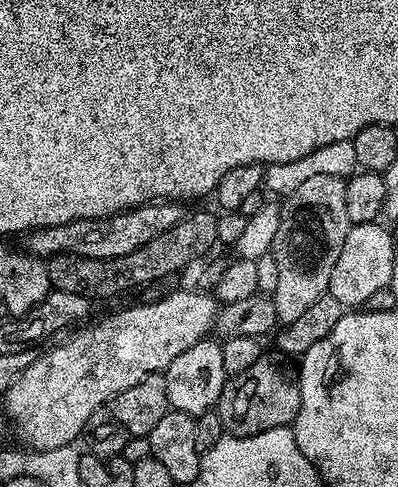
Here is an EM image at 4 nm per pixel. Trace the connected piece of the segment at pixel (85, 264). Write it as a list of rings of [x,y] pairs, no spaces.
[[[199,210],[196,214],[188,213],[173,228],[161,232],[161,236],[153,236],[149,244],[137,248],[137,252],[129,252],[129,256],[116,258],[86,258],[76,254],[55,254],[46,259],[49,280],[52,290],[73,292],[76,296],[85,296],[92,300],[98,298],[115,298],[126,290],[135,290],[149,282],[157,282],[167,278],[178,270],[194,264],[203,258],[214,246],[217,246],[217,217],[207,210]]]

